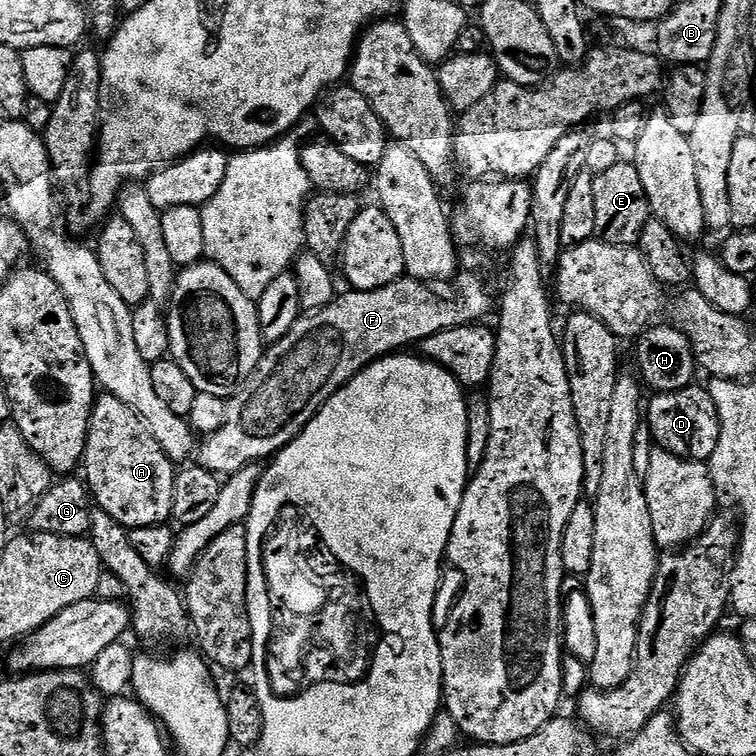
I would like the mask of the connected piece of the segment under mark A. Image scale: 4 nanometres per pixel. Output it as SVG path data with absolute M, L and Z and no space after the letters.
M107 394L101 395L96 401L94 420L94 431L88 441L88 450L84 454L82 464L85 469L88 467L86 483L95 507L129 530L138 526L168 524L173 519L175 506L177 465L164 453L160 443L153 438L147 424L143 423L140 417L121 400Z

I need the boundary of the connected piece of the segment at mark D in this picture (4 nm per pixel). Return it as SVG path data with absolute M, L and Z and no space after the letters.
M693 384L680 391L657 393L646 406L646 424L651 428L657 447L675 456L705 463L717 449L721 420L709 389Z

